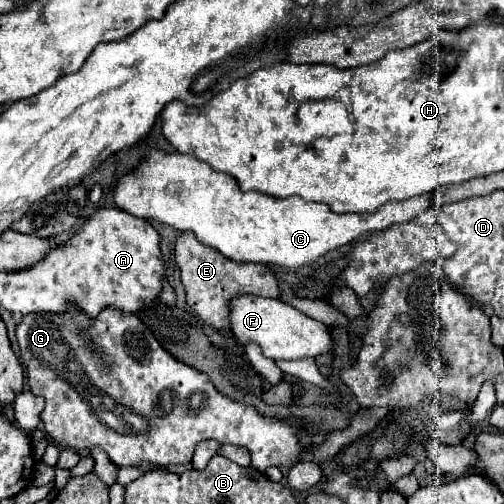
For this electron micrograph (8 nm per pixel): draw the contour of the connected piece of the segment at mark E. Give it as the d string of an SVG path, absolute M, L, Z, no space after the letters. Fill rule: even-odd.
M190 231L182 233L176 241L176 263L180 267L180 277L186 287L186 301L196 311L200 319L204 319L208 325L216 329L228 329L228 305L234 295L250 293L258 297L280 297L278 281L268 265L258 263L238 263L216 249L200 243Z

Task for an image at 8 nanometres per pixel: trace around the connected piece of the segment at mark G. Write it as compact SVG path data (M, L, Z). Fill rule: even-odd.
M70 307L62 315L32 313L22 317L22 323L16 327L16 337L20 345L20 359L28 373L28 387L34 395L42 395L46 399L42 409L44 431L58 447L82 451L98 445L108 453L116 467L136 467L140 461L160 465L188 463L192 461L198 441L216 439L218 443L246 447L252 455L252 467L258 471L276 465L286 473L294 463L298 463L302 447L296 437L296 427L290 427L280 419L262 417L254 407L236 403L218 393L208 375L176 361L160 347L152 333L144 333L144 323L134 315L124 315L114 307L100 311L100 317L96 319L86 317L76 307ZM118 407L142 415L148 421L146 433L122 433L126 429L118 421Z

